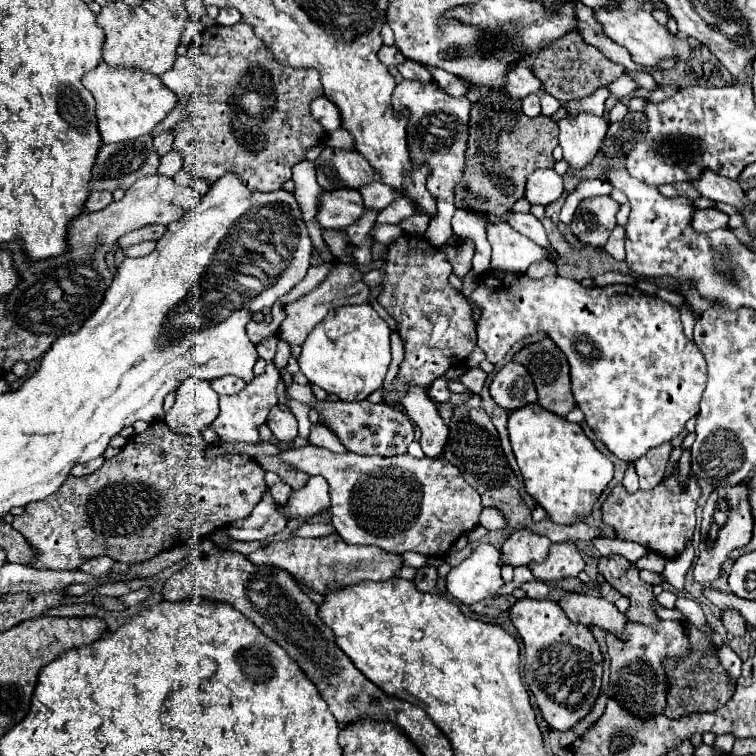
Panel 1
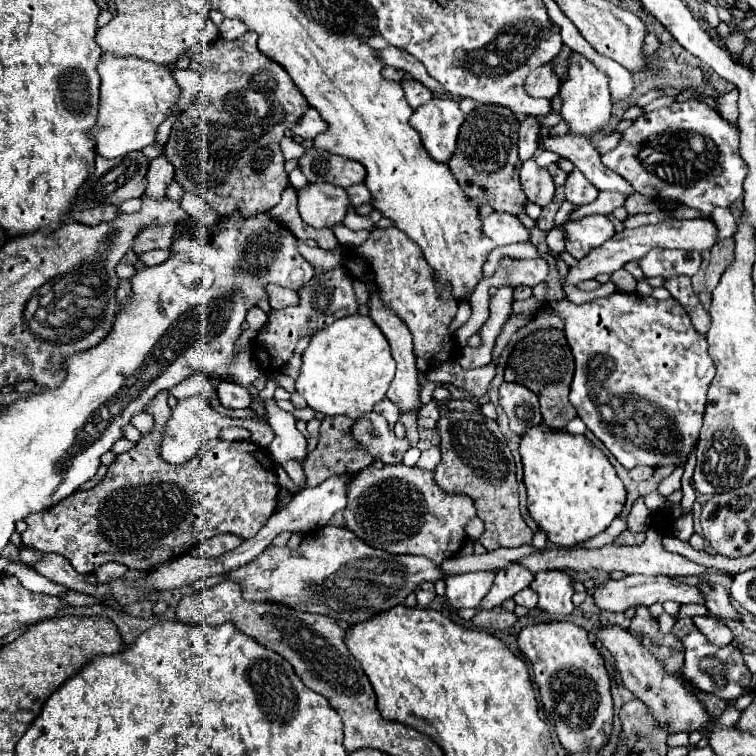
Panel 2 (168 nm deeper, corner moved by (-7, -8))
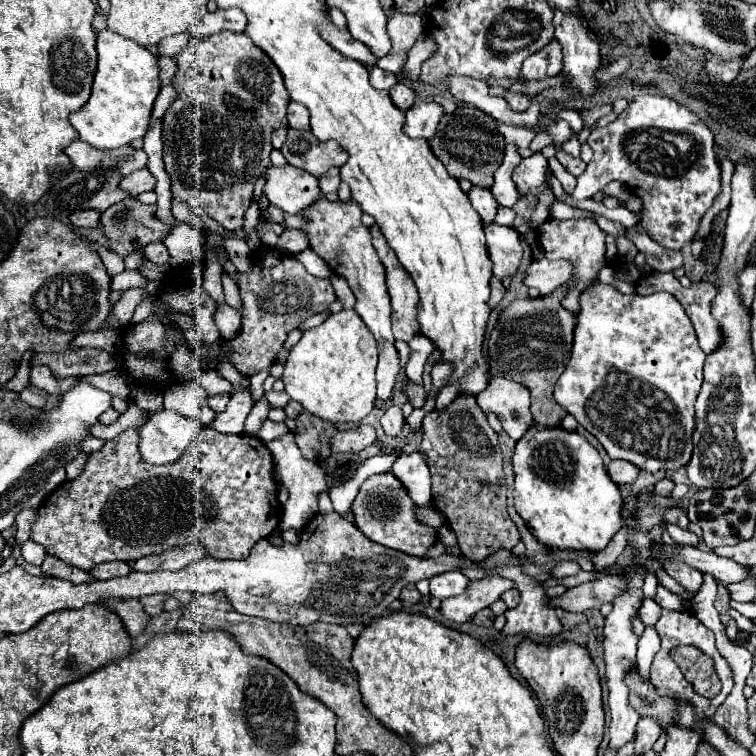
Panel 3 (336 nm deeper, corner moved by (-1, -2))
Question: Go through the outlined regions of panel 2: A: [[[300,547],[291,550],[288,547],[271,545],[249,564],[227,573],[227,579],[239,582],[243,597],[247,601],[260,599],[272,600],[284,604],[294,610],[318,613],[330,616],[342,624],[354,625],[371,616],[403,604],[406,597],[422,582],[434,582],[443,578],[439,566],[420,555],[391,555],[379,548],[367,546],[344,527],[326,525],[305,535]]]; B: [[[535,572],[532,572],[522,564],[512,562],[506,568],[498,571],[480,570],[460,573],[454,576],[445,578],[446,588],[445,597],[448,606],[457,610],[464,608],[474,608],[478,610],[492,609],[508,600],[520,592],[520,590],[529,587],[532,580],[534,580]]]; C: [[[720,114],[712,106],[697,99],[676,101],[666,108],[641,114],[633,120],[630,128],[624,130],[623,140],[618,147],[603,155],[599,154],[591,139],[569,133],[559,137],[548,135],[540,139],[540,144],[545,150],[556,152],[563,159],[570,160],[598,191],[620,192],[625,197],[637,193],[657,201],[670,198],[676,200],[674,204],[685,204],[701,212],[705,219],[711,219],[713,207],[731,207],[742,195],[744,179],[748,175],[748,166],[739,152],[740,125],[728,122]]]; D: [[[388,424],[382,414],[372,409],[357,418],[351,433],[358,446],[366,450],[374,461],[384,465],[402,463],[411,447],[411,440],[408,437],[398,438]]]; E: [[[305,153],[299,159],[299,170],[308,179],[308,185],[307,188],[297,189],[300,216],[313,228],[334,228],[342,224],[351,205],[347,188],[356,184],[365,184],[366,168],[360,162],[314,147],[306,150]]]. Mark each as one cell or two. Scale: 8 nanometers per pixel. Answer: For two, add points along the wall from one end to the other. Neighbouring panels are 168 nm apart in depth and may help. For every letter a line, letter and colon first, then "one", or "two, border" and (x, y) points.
A: one
B: two, border (496, 571), (488, 593), (478, 609)
C: two, border (601, 155), (601, 161), (621, 175), (635, 192)
D: one
E: two, border (308, 183), (326, 182), (346, 189)

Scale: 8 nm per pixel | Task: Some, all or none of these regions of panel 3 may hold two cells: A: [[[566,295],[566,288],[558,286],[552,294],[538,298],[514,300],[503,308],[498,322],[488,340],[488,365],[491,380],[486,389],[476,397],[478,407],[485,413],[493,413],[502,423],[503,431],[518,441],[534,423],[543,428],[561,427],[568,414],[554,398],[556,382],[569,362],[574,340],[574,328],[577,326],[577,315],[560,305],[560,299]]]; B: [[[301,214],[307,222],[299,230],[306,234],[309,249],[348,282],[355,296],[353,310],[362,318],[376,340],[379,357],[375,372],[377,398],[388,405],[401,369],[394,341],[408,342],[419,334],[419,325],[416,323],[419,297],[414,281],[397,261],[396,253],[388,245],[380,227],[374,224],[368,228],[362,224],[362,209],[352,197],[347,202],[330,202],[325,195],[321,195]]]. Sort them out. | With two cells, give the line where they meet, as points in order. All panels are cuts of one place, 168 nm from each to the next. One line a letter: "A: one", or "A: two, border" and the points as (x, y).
A: two, border (491, 377), (506, 377), (521, 383), (528, 390), (530, 412), (534, 422)
B: two, border (369, 228), (371, 243), (384, 268), (385, 286), (391, 307), (390, 325), (394, 339)

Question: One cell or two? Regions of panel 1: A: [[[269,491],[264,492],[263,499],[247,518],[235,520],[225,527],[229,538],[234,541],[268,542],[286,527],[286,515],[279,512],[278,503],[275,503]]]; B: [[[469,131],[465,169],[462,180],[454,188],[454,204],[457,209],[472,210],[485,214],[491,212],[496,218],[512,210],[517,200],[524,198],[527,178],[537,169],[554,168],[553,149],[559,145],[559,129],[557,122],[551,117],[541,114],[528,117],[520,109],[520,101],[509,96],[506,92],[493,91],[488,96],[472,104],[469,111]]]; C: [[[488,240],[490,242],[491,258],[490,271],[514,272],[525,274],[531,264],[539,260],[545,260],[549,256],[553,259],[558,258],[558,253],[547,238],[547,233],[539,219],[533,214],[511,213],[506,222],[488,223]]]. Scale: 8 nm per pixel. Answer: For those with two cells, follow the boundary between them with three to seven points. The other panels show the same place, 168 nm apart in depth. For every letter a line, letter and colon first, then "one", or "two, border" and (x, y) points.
A: one
B: one
C: two, border (505, 222), (528, 239), (546, 249), (551, 249)

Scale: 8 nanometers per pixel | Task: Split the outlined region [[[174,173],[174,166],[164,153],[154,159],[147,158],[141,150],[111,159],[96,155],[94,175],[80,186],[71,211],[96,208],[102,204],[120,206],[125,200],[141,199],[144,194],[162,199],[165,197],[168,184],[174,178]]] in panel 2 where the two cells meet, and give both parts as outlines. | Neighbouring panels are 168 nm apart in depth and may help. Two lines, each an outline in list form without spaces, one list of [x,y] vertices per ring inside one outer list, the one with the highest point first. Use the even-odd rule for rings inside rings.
[[[141,150],[129,152],[124,157],[111,159],[96,155],[94,175],[80,186],[76,202],[74,202],[71,211],[96,208],[102,204],[120,206],[125,200],[141,199],[148,186],[146,174],[148,173],[150,159]]]
[[[162,153],[154,159],[150,159],[148,173],[146,174],[148,186],[145,194],[160,199],[165,197],[167,186],[172,182],[174,173],[174,166],[166,154]]]

